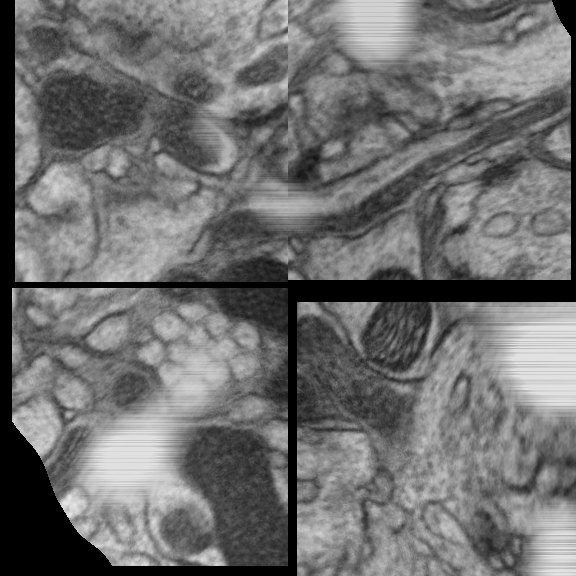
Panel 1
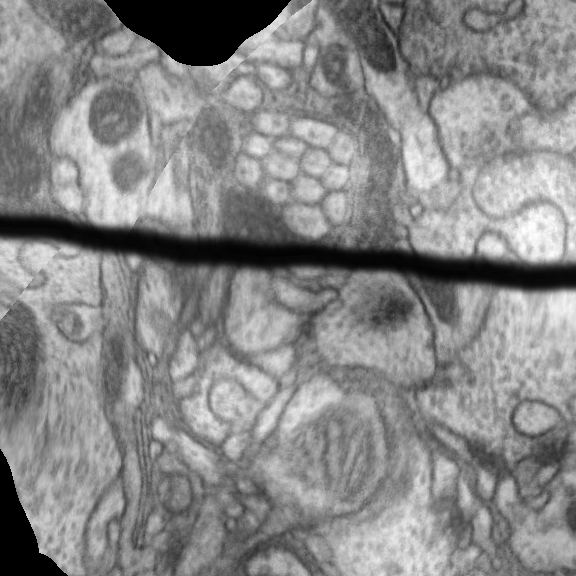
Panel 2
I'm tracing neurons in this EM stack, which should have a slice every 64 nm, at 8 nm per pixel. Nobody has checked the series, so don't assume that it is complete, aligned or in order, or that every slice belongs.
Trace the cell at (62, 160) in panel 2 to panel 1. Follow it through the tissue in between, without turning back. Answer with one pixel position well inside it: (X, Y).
(96, 161)

